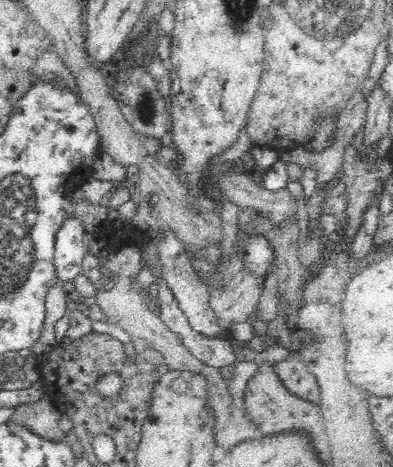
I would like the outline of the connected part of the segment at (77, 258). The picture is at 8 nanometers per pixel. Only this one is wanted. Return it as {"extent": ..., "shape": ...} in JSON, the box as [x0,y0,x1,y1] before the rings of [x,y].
{"extent":[52,215,86,283],"shape":[[[73,215],[66,217],[55,234],[52,264],[60,283],[83,279],[83,260],[86,256],[86,238],[82,223]]]}

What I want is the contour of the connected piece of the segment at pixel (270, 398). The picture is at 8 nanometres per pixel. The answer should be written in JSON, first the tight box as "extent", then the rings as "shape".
{"extent":[233,337,316,435],"shape":[[[273,337],[270,344],[266,346],[262,353],[252,350],[252,348],[233,345],[234,353],[237,360],[255,360],[260,363],[258,372],[249,379],[244,397],[241,400],[245,403],[245,410],[249,413],[252,423],[257,427],[259,434],[272,435],[272,432],[282,432],[282,430],[294,430],[294,428],[304,428],[306,424],[306,416],[308,414],[316,414],[316,404],[310,404],[310,401],[302,399],[299,396],[293,395],[282,385],[282,379],[278,377],[272,362],[275,360],[284,360],[290,357],[293,353],[284,350],[277,342],[277,338]]]}

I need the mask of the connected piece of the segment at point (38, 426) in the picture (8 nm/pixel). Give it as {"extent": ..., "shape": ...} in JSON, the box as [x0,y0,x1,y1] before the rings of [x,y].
{"extent":[12,397,65,442],"shape":[[[44,397],[37,402],[18,405],[12,420],[30,429],[34,434],[39,434],[42,438],[54,442],[65,441],[59,424],[60,410],[48,398]]]}

